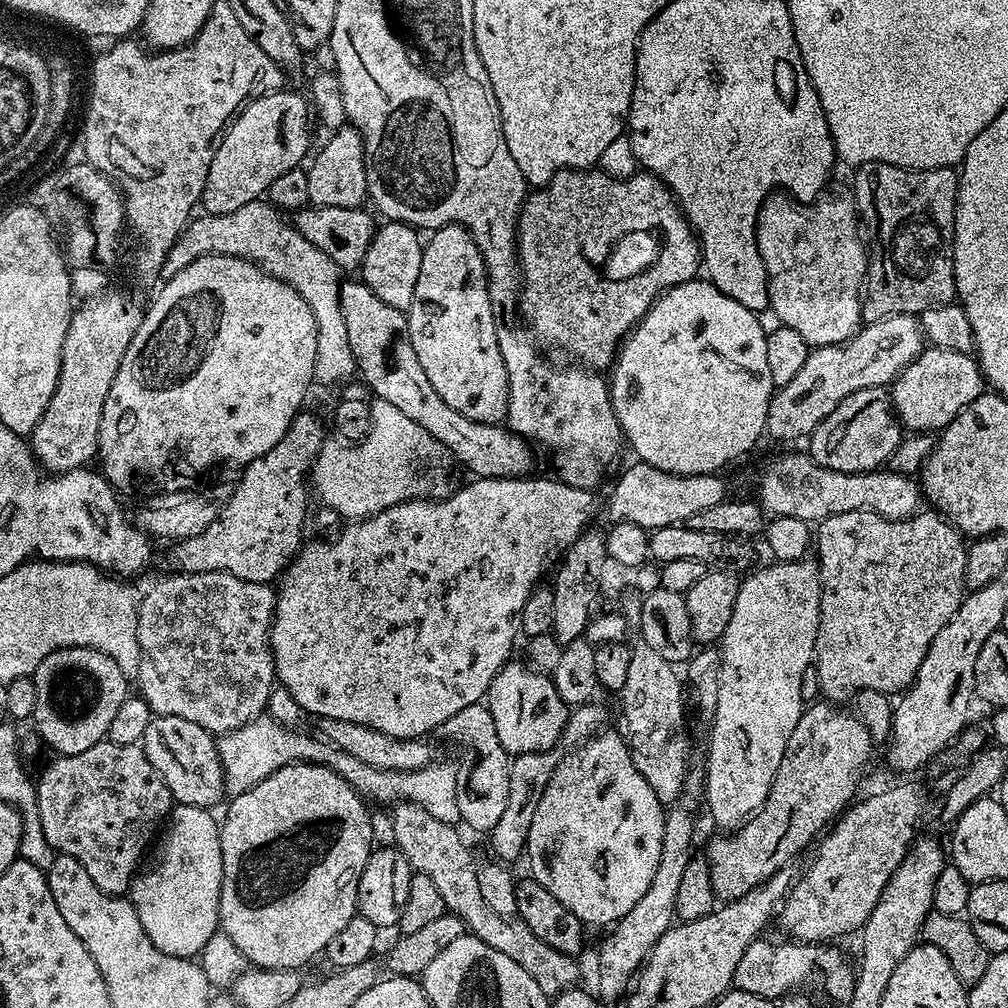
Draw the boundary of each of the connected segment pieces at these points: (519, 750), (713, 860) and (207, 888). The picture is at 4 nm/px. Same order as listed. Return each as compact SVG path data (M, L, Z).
M509 659L488 687L486 707L492 715L494 730L498 730L498 742L513 757L555 749L564 735L570 708L559 696L551 675L516 659Z
M812 702L805 707L798 718L798 726L794 726L794 734L790 734L786 754L782 754L782 766L778 766L778 774L774 774L774 782L764 805L741 828L731 834L716 834L720 836L709 842L706 859L710 882L721 901L738 900L764 884L778 870L789 867L793 863L791 860L857 799L856 787L864 776L864 767L872 756L874 743L858 715L851 711L839 712L836 708L839 707L828 702Z
M177 803L168 813L166 827L155 841L146 863L132 877L130 899L138 914L138 922L142 922L142 930L146 930L150 942L171 956L199 957L206 942L210 942L210 938L218 931L222 894L222 842L220 824L217 817L215 820L211 814L208 808Z

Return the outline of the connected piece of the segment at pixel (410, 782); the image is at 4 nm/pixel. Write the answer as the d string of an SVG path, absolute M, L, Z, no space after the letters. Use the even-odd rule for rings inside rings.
M261 714L246 722L233 732L223 733L216 740L217 754L224 768L224 791L229 797L242 794L258 782L270 778L287 764L324 764L332 768L340 777L346 778L353 789L365 799L375 798L378 802L389 804L403 800L419 804L443 824L452 827L462 822L457 802L457 778L459 769L450 762L433 761L416 771L380 771L361 762L358 758L347 756L339 748L315 735L306 736L301 730L286 728L276 720ZM316 739L316 740L315 740Z

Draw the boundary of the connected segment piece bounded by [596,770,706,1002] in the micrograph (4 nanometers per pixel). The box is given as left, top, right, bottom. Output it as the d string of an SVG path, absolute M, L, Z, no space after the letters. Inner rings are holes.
M689 771L684 778L684 787L680 793L679 799L671 805L664 813L664 829L662 830L662 854L658 858L658 870L654 870L654 882L650 882L650 890L634 902L634 906L623 916L611 925L608 937L600 944L600 977L597 978L596 984L600 987L598 996L601 1001L616 1000L629 991L634 977L644 967L644 962L648 955L652 953L652 948L666 934L666 930L672 927L674 917L676 916L676 899L678 898L678 886L682 883L682 874L686 874L686 866L694 859L692 852L692 835L696 832L696 820L692 815L696 812L696 807L701 807L702 801L706 796L706 776L703 771Z

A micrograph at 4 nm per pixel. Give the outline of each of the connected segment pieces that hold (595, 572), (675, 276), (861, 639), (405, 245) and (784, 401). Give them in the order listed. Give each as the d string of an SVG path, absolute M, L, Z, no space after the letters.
M594 528L585 532L575 540L571 547L563 553L564 561L556 572L552 589L554 594L554 618L551 633L562 646L568 645L578 637L583 637L589 621L594 616L592 606L599 597L600 576L607 560L605 550L605 533Z
M563 168L561 172L552 175L550 183L543 185L539 190L527 197L524 207L520 209L520 219L516 230L516 250L518 257L518 276L524 279L524 289L520 292L520 308L528 319L530 327L536 331L537 341L545 340L552 348L561 348L572 356L577 356L579 363L589 370L611 369L620 345L632 329L640 323L648 312L648 307L656 301L656 297L667 292L668 289L685 284L688 280L697 279L702 268L700 254L700 241L688 217L684 215L684 209L676 203L676 197L664 183L653 176L651 172L637 171L635 176L607 176L599 170L585 170L582 168Z
M932 510L921 511L911 520L886 520L873 512L863 511L834 514L819 521L818 544L819 540L820 625L816 635L814 667L820 683L820 696L828 702L840 702L836 700L844 700L847 696L849 698L855 697L858 692L865 688L885 694L903 693L912 687L912 680L918 674L918 666L922 666L922 658L926 658L926 654L930 650L930 642L934 642L938 630L942 630L942 626L946 626L946 622L950 622L954 618L954 614L965 598L964 575L966 574L966 558L968 557L965 537L945 517Z
M384 222L376 229L376 236L372 239L372 245L366 250L364 262L358 272L362 277L362 283L382 302L390 306L406 310L414 298L414 286L418 286L418 270L422 270L422 254L424 244L421 233L413 225L399 222Z
M891 316L873 324L864 324L844 344L831 344L809 351L802 370L786 386L776 388L768 407L767 435L776 440L800 440L812 432L854 390L884 388L926 347L924 333L916 316Z

